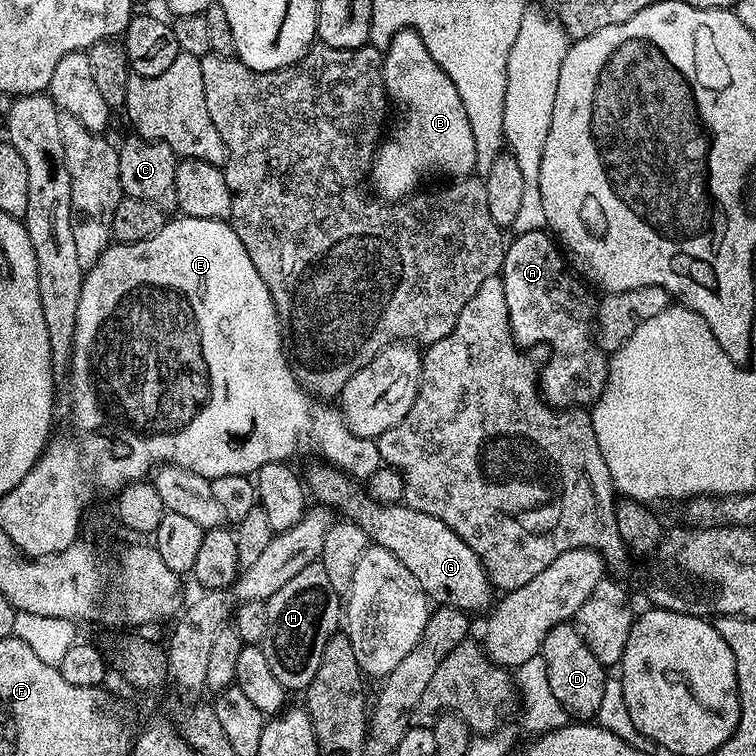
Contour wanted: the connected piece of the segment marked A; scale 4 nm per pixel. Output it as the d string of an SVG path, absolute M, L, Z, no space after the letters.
M547 231L522 232L515 239L513 244L511 241L504 249L504 265L500 267L499 275L502 290L506 290L506 310L512 336L524 350L532 350L528 348L535 344L548 347L548 365L539 369L538 383L541 396L551 407L557 410L587 409L599 400L604 390L604 381L608 378L609 357L594 335L597 297L592 297L593 289L573 271L565 253Z

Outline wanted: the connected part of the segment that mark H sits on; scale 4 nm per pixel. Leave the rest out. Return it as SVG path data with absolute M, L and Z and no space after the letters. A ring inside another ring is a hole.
M317 562L306 566L297 576L290 578L278 594L274 594L264 605L266 610L266 634L262 647L266 654L266 662L270 662L270 670L278 682L282 682L285 690L303 690L308 687L310 678L318 671L318 662L322 662L322 649L326 642L341 627L342 624L342 596L330 586L330 577L326 575L323 564Z

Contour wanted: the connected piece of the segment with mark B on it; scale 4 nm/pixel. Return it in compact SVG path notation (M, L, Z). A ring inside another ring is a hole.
M403 28L392 35L382 55L384 89L396 121L390 124L392 137L381 139L372 158L371 191L385 202L395 202L415 193L427 176L471 177L477 171L474 130L470 130L470 118L466 118L466 106L462 106L454 82L430 58L426 42L417 32Z

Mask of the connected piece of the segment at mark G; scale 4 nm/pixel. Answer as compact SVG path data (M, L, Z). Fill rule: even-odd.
M327 462L316 463L320 464L314 465L308 476L306 472L306 488L311 499L313 496L317 505L337 513L345 512L348 515L345 517L357 524L375 547L390 550L390 554L394 554L394 558L398 558L398 562L418 578L418 586L422 586L433 605L475 614L483 613L493 603L494 589L483 562L470 546L466 546L466 542L462 542L462 538L458 538L458 534L454 534L454 530L450 530L450 526L446 526L446 522L414 510L403 502L379 504L367 491L356 492L353 477Z

